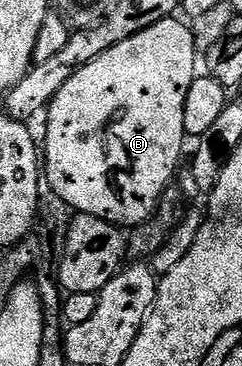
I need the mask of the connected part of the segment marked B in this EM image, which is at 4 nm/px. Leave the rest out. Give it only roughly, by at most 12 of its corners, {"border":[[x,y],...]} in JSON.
{"border":[[170,18],[73,72],[43,176],[136,226],[187,143],[193,29]]}

